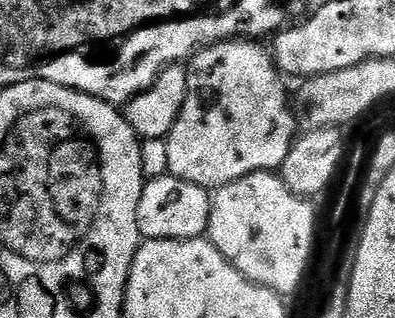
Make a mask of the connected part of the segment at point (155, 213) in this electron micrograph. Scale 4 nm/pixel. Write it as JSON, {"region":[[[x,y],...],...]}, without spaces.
{"region":[[[171,175],[153,177],[145,184],[142,199],[138,199],[138,231],[141,238],[149,241],[189,241],[204,237],[211,210],[212,197],[201,185]]]}

